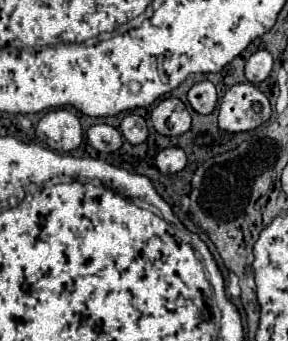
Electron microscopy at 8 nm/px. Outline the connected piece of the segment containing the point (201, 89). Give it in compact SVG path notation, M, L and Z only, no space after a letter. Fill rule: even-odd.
M205 80L205 82L195 84L189 90L187 100L189 100L189 104L191 104L191 108L195 112L211 114L215 110L215 106L217 106L217 90L215 90L215 86L209 80Z

